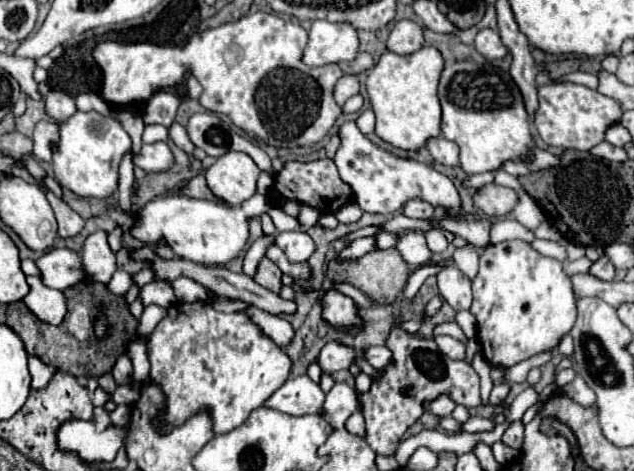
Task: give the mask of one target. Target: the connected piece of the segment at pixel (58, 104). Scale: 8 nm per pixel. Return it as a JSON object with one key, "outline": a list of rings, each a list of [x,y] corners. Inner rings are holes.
{"outline":[[[51,90],[45,96],[45,110],[57,122],[63,122],[63,120],[67,120],[67,116],[73,116],[77,112],[75,100],[61,90]]]}

